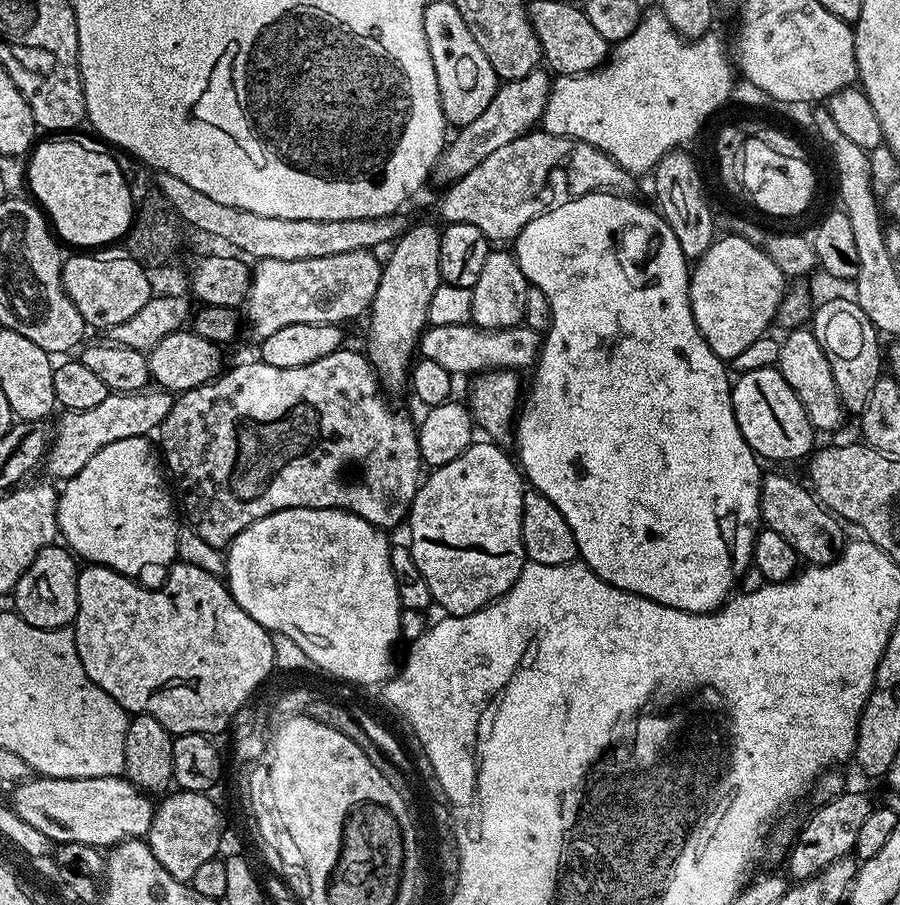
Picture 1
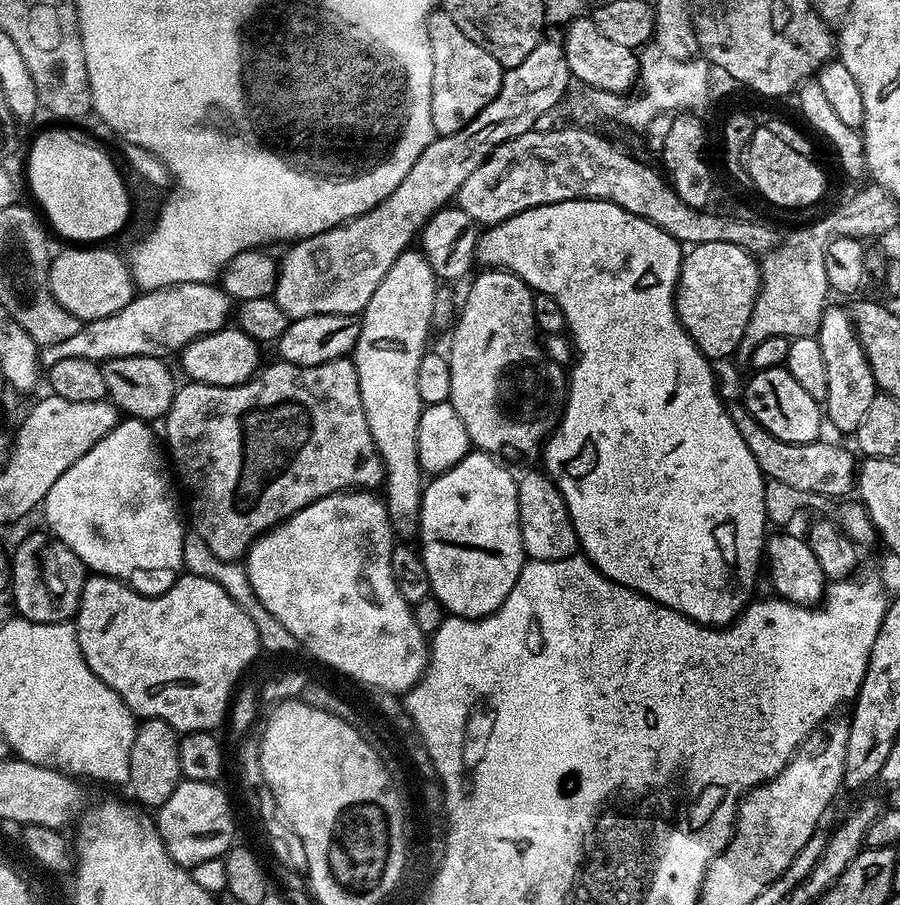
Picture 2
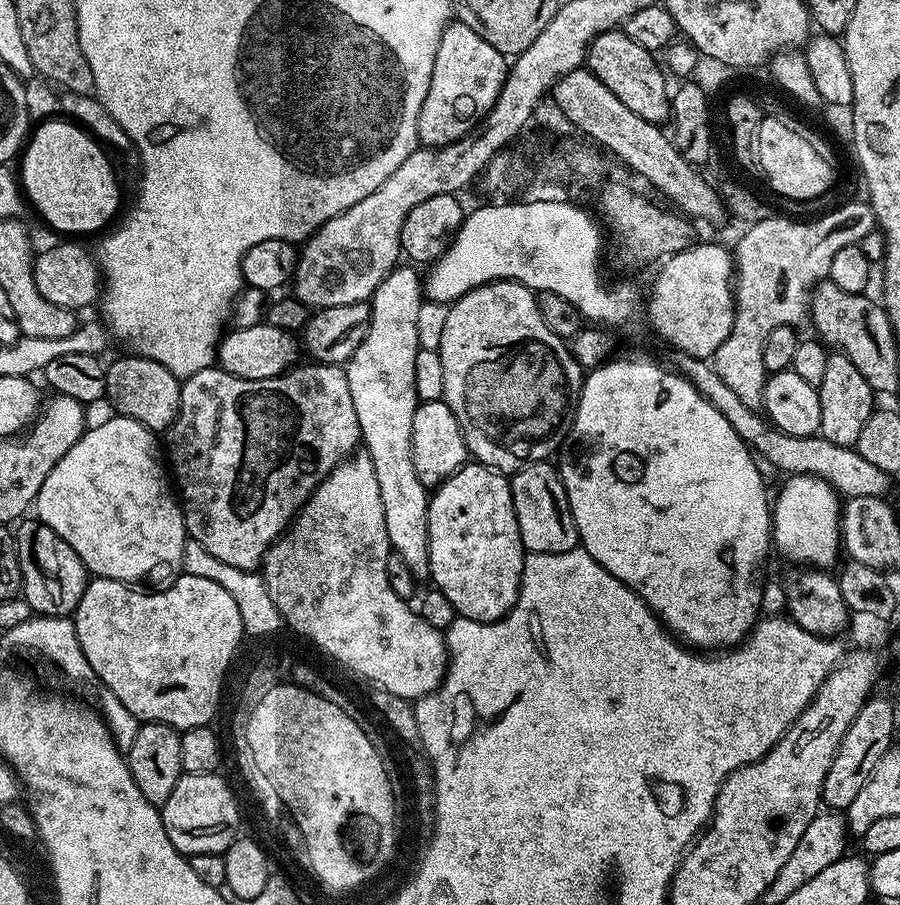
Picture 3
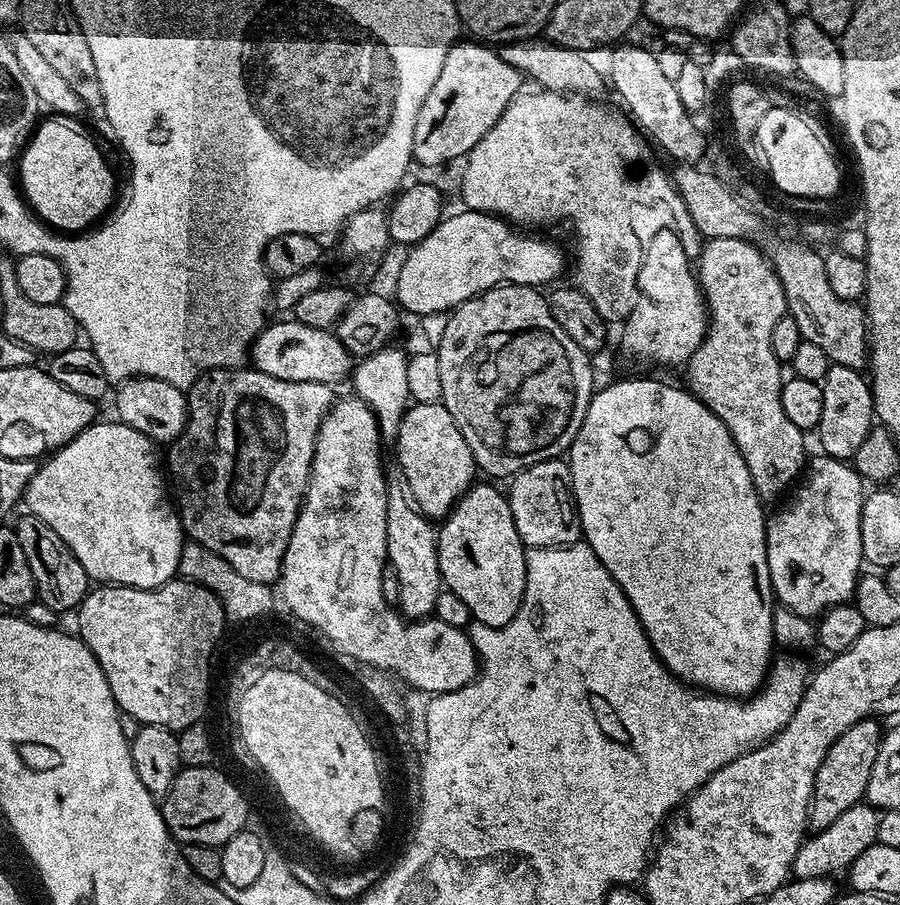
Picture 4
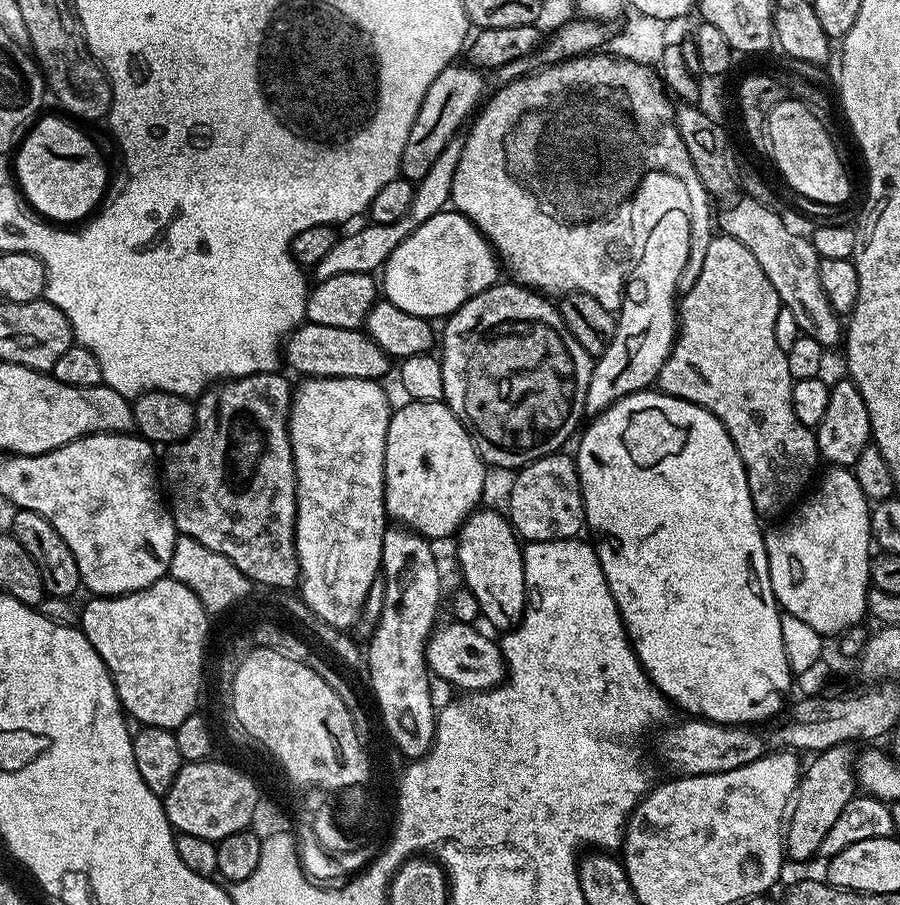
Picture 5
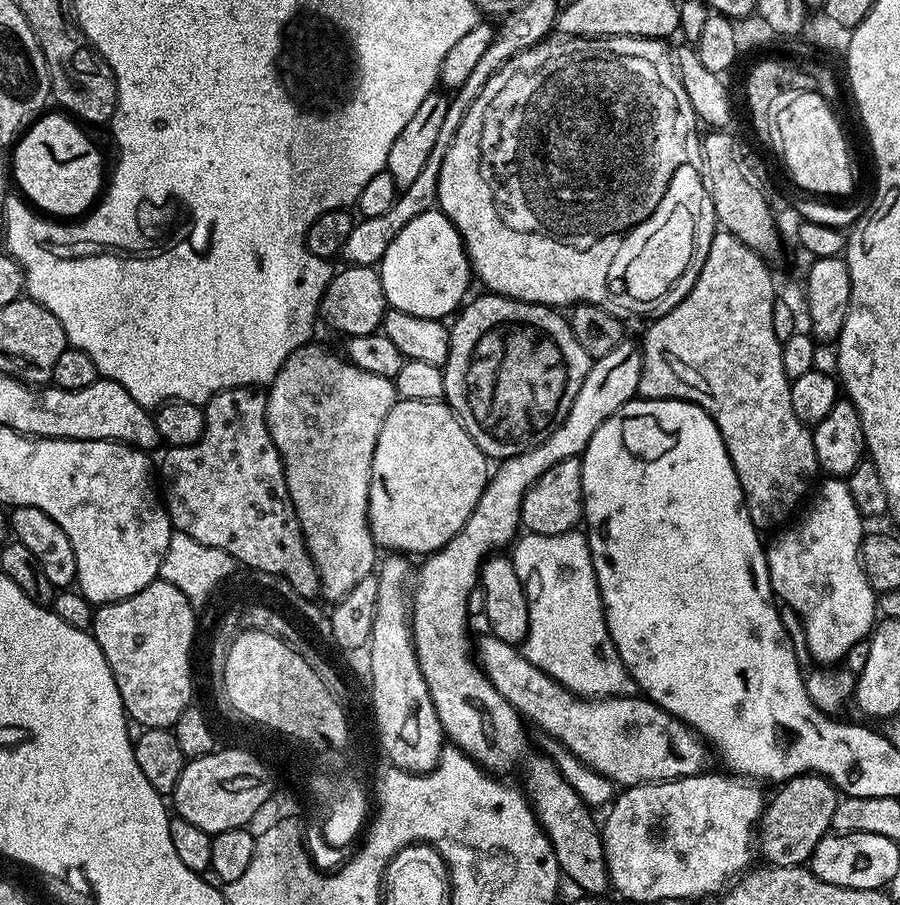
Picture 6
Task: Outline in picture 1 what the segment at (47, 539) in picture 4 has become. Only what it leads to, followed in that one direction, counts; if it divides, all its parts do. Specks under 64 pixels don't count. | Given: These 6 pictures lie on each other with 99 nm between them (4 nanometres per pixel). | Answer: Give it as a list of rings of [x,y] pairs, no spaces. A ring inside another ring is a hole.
[[[55,543],[44,548],[18,578],[14,611],[35,628],[67,628],[78,610],[78,560],[67,547]]]

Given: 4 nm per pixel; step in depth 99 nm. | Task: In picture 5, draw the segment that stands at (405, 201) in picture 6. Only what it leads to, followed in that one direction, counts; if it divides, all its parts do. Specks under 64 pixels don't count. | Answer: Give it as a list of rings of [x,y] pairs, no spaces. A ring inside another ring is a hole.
[[[457,134],[446,144],[438,158],[434,160],[434,165],[430,170],[417,181],[408,207],[407,214],[400,218],[398,222],[386,224],[367,223],[366,227],[352,232],[344,237],[339,237],[333,249],[322,258],[313,268],[313,275],[317,281],[332,278],[337,274],[362,273],[381,269],[388,260],[393,250],[401,244],[418,226],[426,222],[427,218],[432,218],[434,214],[443,211],[451,201],[454,170],[457,169],[458,159],[465,149],[465,135]]]

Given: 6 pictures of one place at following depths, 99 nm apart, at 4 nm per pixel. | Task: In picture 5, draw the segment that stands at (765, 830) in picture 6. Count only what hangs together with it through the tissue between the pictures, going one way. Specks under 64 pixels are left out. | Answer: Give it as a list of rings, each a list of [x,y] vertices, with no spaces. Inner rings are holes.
[[[839,744],[819,753],[812,765],[803,769],[800,783],[796,785],[794,803],[786,820],[786,852],[796,860],[808,860],[819,853],[822,838],[834,826],[838,814],[846,810],[846,802],[857,795],[858,781],[854,771],[854,752],[846,744]]]

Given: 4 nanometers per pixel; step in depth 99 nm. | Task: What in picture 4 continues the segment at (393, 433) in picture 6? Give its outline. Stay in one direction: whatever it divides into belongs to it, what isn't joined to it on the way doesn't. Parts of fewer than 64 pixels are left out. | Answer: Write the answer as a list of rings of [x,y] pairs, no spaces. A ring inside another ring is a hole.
[[[413,403],[404,413],[398,434],[394,438],[396,460],[400,463],[403,483],[413,504],[429,518],[443,518],[472,487],[478,469],[462,430],[454,422],[443,403]]]

